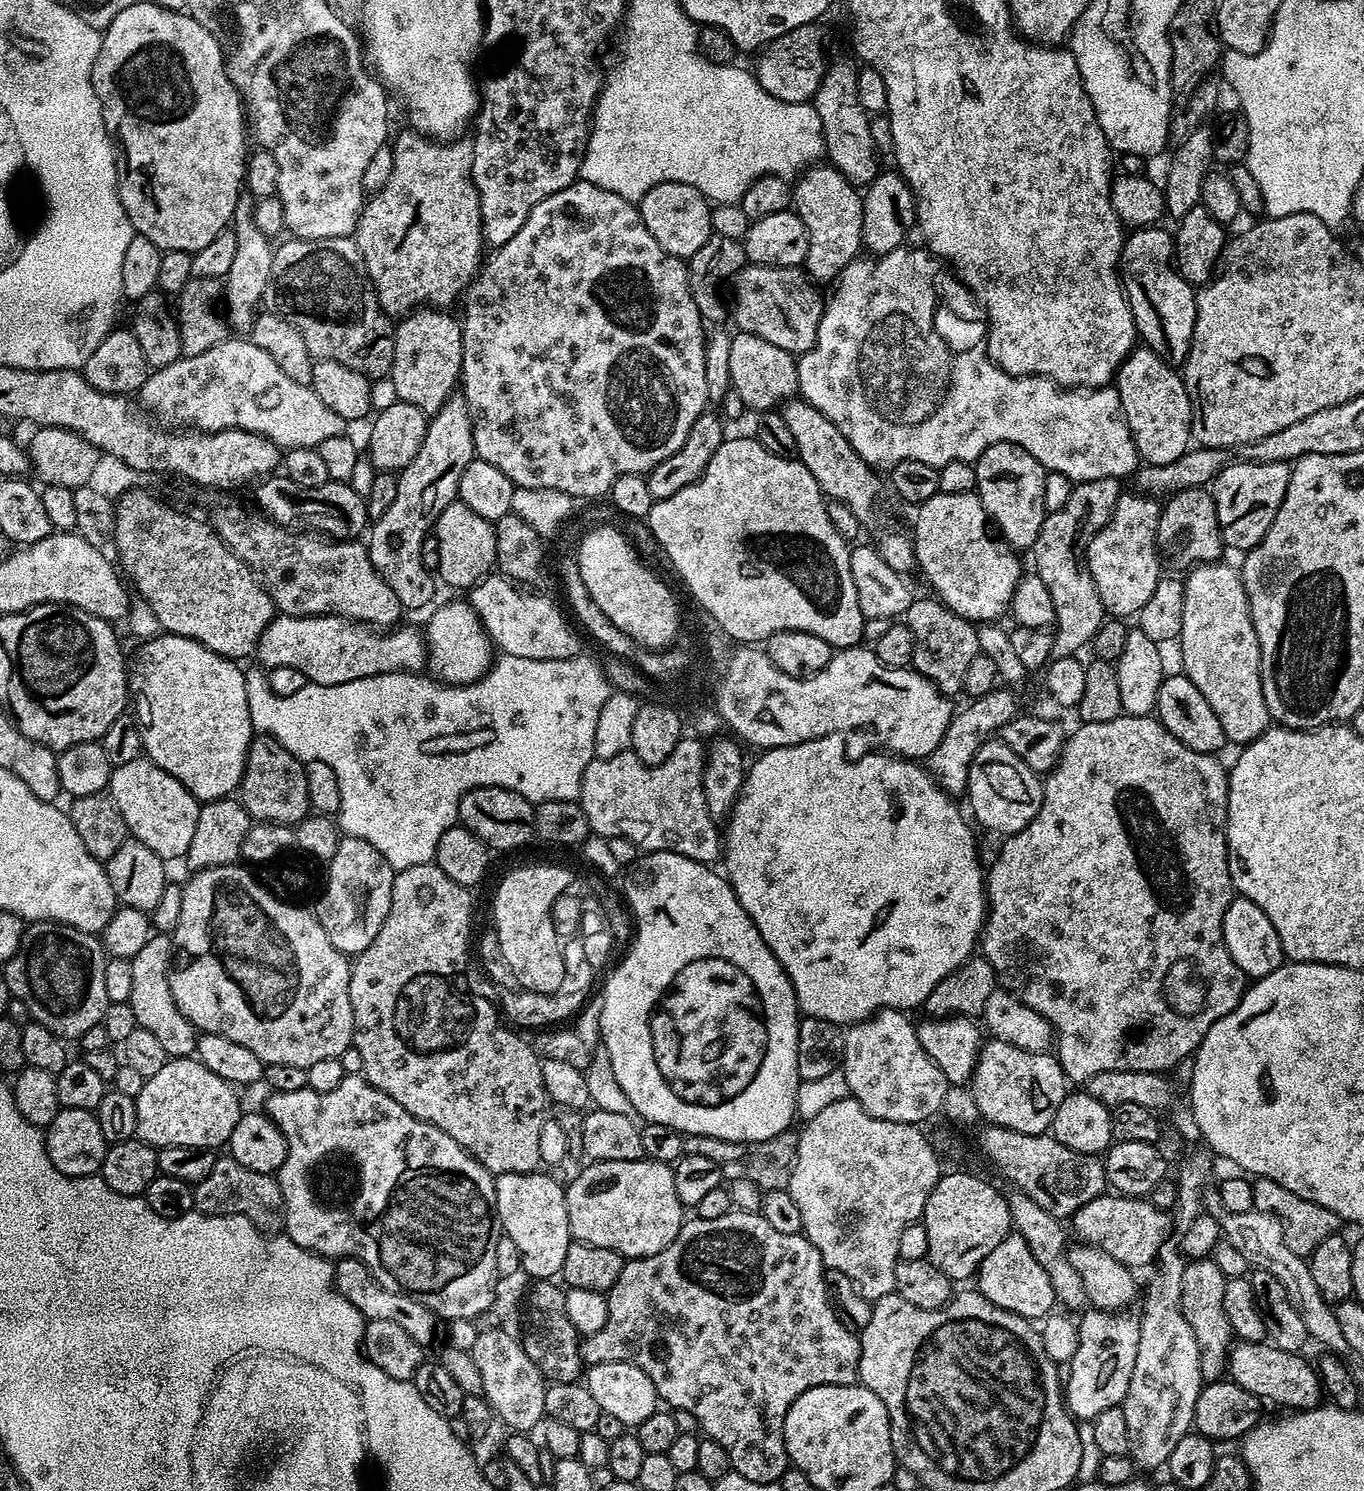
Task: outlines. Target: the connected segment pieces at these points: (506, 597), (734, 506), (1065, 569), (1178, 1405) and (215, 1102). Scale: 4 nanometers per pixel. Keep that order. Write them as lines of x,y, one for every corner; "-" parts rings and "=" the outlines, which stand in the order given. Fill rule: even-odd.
489,574
470,589
466,600
478,614
493,645
505,656
565,660
577,655
581,651
580,640
572,633
569,617
556,609
554,601
532,591
536,590
525,590
503,574
=
751,435
736,436
733,440
732,437
725,438
722,446
714,450
714,458
710,458
706,470
695,482
678,490
676,494
670,494
670,498
653,503
646,517
646,524
652,531
653,538
664,547
669,562
676,567
685,586
692,591
693,598
700,603
699,607
718,618
719,625
733,641
744,646
756,646
767,642
775,632
782,630
802,630
806,634
818,634
818,638
822,638
834,650
854,648
864,640
865,619
858,606
858,590
854,590
854,574
850,574
852,548
849,541
844,540
838,530
834,530
826,497
820,491
818,482
814,482
814,474
810,474
810,470
806,470
806,466
798,458
778,458
778,454
770,454
770,450
766,450
766,446
759,444
=
1115,476
1079,481
1073,487
1066,506
1062,506
1062,510
1054,510
1045,515
1042,530
1038,530
1038,538
1032,543
1030,555
1032,555
1033,562
1036,563
1034,575
1042,578
1046,590
1050,590
1050,598
1054,598
1056,622
1052,637
1052,660
1083,653
1083,648
1085,651
1091,645
1098,626
1102,626
1102,622
1106,619
1104,603
1094,586
1094,578
1088,569
1088,547
1092,539
1104,529
1106,522
1110,522
1116,509
1116,503
1119,502
1122,495
1120,484
1121,481
=
1175,1243
1162,1246
1159,1257
1155,1261
1156,1273
1148,1280
1148,1289
1143,1289
1144,1309
1138,1312
1140,1333
1138,1334
1138,1354
1134,1358
1134,1374
1130,1374
1130,1390
1126,1390
1126,1398
1122,1405
1126,1414
1126,1431
1130,1433
1128,1456
1137,1469
1145,1468
1152,1472
1155,1468
1163,1469
1168,1463
1174,1446
1188,1432
1193,1431
1194,1402
1198,1402
1198,1394
1202,1387
1200,1379
1200,1351
1194,1332
1182,1314
1182,1274
1186,1267
1186,1257
=
170,1058
158,1074
147,1077
142,1086
142,1094
136,1097
138,1106
138,1126
136,1136
144,1143
159,1150
166,1146
194,1146
213,1150
227,1145
230,1134
234,1134
234,1126
238,1126
242,1115
240,1100
236,1097
237,1089
226,1083
214,1070
206,1070
195,1058

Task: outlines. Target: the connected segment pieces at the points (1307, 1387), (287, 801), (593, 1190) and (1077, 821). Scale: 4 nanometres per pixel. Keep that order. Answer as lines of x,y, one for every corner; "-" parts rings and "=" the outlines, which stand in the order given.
1236,1342
1229,1351
1226,1372
1242,1390
1250,1390
1261,1401
1281,1404
1284,1410
1307,1410
1321,1403
1322,1389
1315,1367
1302,1357
1278,1350
1271,1342
=
263,734
253,735
246,754
246,766
244,767
244,777
240,780
238,799
246,811
252,815
253,821
265,820
295,826
303,816
309,815
310,812
304,764
297,760
294,754
290,754
290,750
286,750
286,746
282,746
282,742
278,742
274,737
=
635,1160
634,1162
595,1162
585,1163
585,1168
577,1174
566,1188
566,1210
568,1225
573,1240
581,1240
594,1246
606,1246
625,1258
639,1258
658,1254
678,1234
686,1219
686,1209
674,1194
674,1174
672,1168
657,1160
=
1122,714
1110,722
1081,723
1079,727
1080,729
1073,736
1071,733
1065,739
1064,748
1060,752
1060,760
1056,763
1055,768
1047,773
1046,779
1043,781
1044,797
1038,814
1026,828
1020,832
1011,833
1005,839
1000,856
987,869
986,915
982,933
982,955
985,960
990,962
990,966
994,966
996,983
999,987
1006,989
1007,992
1013,992
1019,1000
1026,1002
1026,1006
1030,1006
1035,1012
1042,1014
1042,1018
1051,1022
1054,1033
1054,1055
1060,1061
1065,1077
1069,1081
1086,1082
1090,1078
1094,1078
1096,1072
1105,1072
1106,1070
1167,1073
1168,1068
1182,1063
1184,1059
1187,1061
1195,1053
1196,1048
1202,1042
1202,1038
1206,1038
1206,1030
1210,1030
1210,1026
1214,1026
1214,1022
1218,1022
1218,1018
1230,1014
1230,1010
1234,1010
1234,1006
1238,1006
1238,1002
1244,997
1246,991
1245,974
1242,970
1238,970
1234,958
1230,958
1230,950
1226,950
1226,942
1222,934
1222,918
1226,914
1230,902
1234,899
1230,866
1228,865
1228,833
1226,831
1228,823
1228,768
1225,765
1220,765
1213,753
1199,752
1190,746
1186,746
1178,738
1174,738
1174,734
1170,734
1170,730
1166,730
1166,726
1161,724
1155,715
1129,716

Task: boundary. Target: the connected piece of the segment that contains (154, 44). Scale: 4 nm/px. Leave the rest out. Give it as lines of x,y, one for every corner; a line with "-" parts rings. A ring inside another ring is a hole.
142,2
138,6
130,6
130,10
122,10
110,26
103,29
100,42
100,53
96,56
92,71
92,85
98,94
98,102
102,106
102,118
108,135
115,140
116,149
116,192
124,207
124,213
130,218
133,229
139,235
150,238
154,246
169,252
197,252
209,242
214,242
220,232
231,225
232,215
238,206
238,198
244,188
244,166
246,163
246,113
236,88
230,82
226,67
225,49
220,49
216,36
208,28
199,24
195,15
184,10
173,10
158,6
155,2

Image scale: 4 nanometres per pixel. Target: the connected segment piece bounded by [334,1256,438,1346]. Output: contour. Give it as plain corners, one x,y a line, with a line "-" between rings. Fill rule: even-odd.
345,1256
335,1261
334,1283
346,1298
346,1302
350,1302
350,1306
354,1306
354,1310
363,1314
365,1321
386,1318
390,1322
398,1322
398,1326
402,1326
402,1330
406,1330
406,1334
410,1334
410,1338
414,1338
414,1342
418,1342
422,1346
428,1346
428,1343
435,1338
438,1317
429,1308
422,1306
422,1302
382,1286
374,1278
371,1270
353,1256

